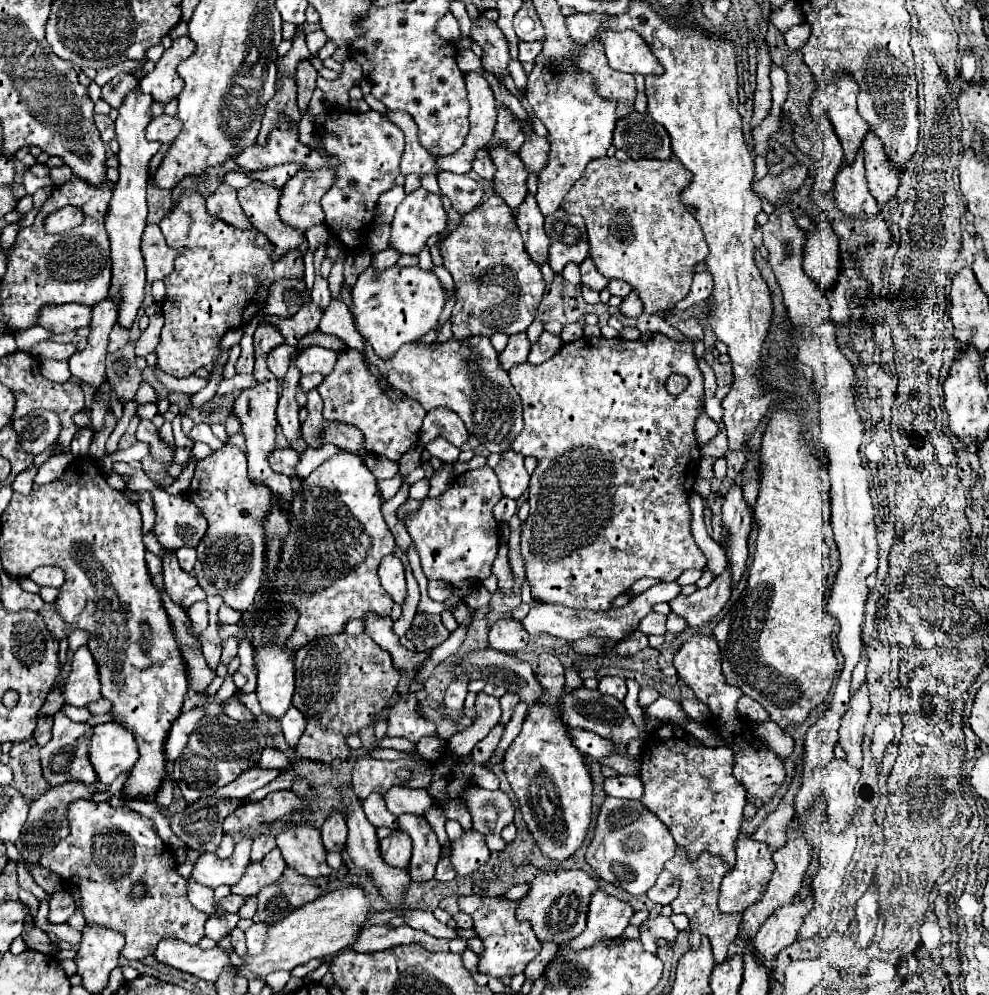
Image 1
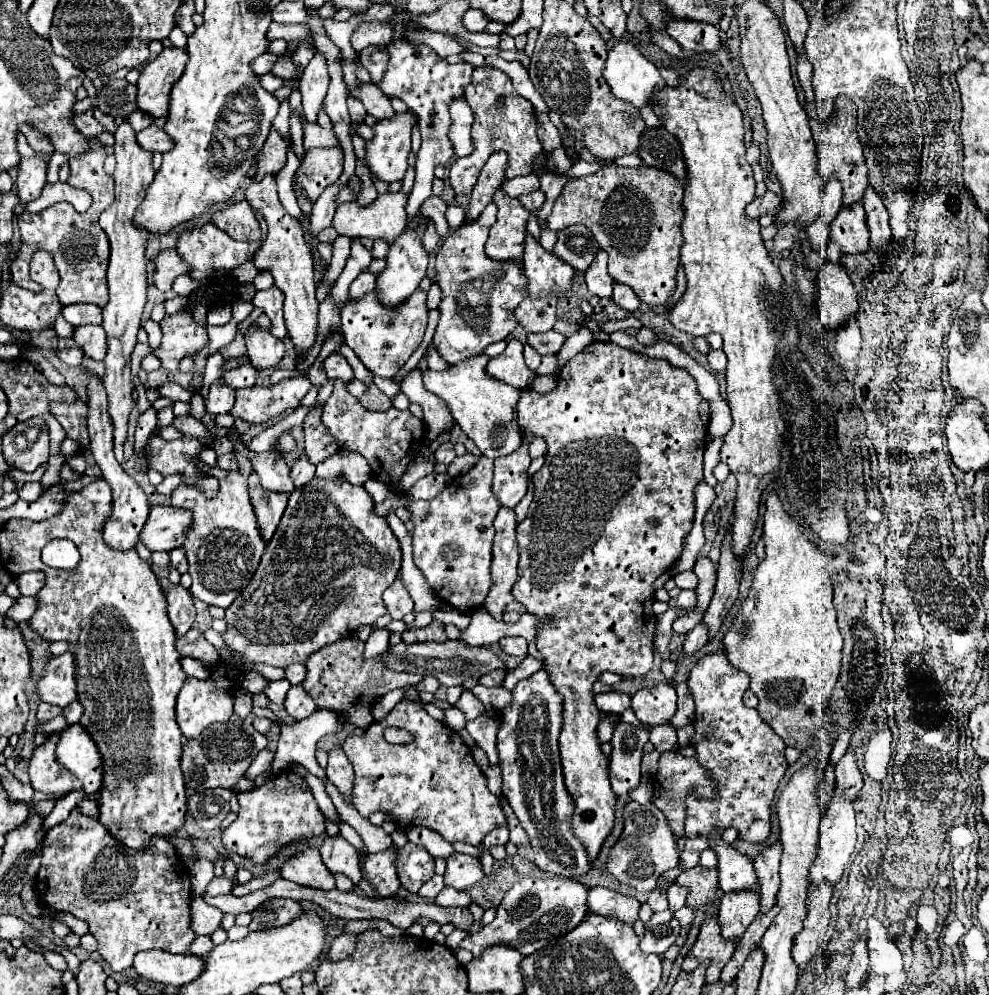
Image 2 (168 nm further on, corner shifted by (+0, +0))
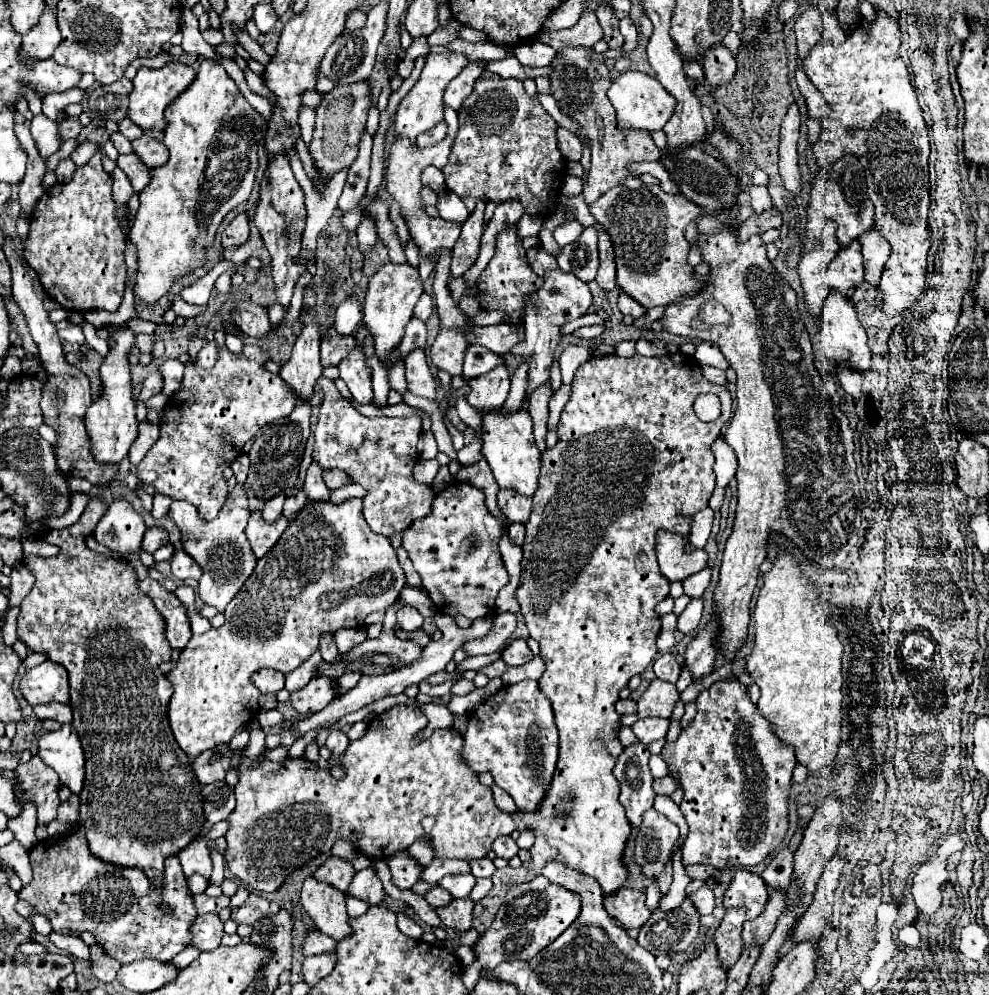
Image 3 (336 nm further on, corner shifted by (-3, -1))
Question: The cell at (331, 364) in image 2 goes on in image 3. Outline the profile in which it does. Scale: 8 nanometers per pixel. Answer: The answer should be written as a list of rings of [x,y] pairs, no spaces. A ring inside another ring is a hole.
[[[355,347],[339,365],[341,379],[347,383],[353,401],[361,405],[369,405],[373,401],[373,389],[371,389],[371,369],[367,369],[363,351]]]

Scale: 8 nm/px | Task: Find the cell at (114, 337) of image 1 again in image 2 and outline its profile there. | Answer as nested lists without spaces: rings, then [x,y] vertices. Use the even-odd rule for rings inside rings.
[[[78,326],[72,338],[84,350],[86,356],[90,356],[94,360],[104,360],[104,352],[108,350],[104,328],[100,328],[100,326]]]

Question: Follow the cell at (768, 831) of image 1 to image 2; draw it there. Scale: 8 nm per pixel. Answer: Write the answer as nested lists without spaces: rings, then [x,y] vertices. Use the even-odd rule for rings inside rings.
[[[774,842],[754,856],[754,870],[758,874],[758,882],[762,886],[762,900],[760,912],[766,912],[776,902],[776,892],[780,888],[780,856],[782,856],[782,842]]]

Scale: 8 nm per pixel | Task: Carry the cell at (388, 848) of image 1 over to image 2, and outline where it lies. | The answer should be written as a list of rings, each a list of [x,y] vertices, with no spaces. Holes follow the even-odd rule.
[[[394,846],[378,854],[368,854],[368,858],[362,862],[362,870],[382,898],[398,892],[400,880],[396,876],[396,848]]]

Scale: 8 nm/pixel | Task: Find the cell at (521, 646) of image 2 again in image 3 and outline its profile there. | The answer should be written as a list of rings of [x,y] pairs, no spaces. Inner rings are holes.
[[[513,639],[505,649],[501,659],[509,665],[509,667],[517,667],[517,665],[525,665],[527,661],[533,659],[531,649],[527,647],[527,643],[523,639]]]

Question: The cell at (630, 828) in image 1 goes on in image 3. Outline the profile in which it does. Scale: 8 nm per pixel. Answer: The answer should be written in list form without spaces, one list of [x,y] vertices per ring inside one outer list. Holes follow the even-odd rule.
[[[649,809],[643,815],[643,825],[637,835],[635,861],[649,879],[657,877],[663,871],[665,861],[669,859],[671,847],[679,837],[679,829],[663,813]]]

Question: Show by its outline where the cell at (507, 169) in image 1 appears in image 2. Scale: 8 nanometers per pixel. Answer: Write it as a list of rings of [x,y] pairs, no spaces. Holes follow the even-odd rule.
[[[502,186],[496,190],[494,202],[498,204],[498,220],[490,230],[486,254],[494,260],[522,258],[524,228],[530,212],[522,206],[518,198],[506,196]]]

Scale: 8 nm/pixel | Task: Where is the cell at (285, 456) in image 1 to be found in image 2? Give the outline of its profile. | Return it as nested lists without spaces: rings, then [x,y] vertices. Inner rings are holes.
[[[234,426],[231,427],[226,437],[235,443],[235,453],[246,456],[250,460],[264,488],[272,492],[286,492],[286,494],[294,490],[294,484],[290,478],[290,466],[286,464],[284,456],[276,456],[276,451],[261,453],[250,451]]]

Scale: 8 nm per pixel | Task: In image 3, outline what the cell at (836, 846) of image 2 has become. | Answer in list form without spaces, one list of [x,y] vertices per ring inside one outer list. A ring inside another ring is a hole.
[[[837,855],[825,865],[825,871],[817,881],[813,903],[807,907],[807,911],[793,927],[793,943],[821,939],[821,933],[833,911],[833,899],[835,899],[835,889],[839,885],[841,869],[843,869],[843,861]]]

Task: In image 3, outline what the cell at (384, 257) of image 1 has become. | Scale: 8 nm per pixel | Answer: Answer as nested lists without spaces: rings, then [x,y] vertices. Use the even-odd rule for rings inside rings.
[[[351,295],[339,305],[335,313],[335,329],[339,331],[339,335],[351,335],[357,323],[361,321],[361,317],[363,317],[363,311],[359,307],[359,301],[355,295]]]

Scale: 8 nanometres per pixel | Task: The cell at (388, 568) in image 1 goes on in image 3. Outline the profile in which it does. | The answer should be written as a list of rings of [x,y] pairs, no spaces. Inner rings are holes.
[[[403,607],[397,611],[397,625],[405,631],[415,631],[423,627],[423,615],[415,607]]]

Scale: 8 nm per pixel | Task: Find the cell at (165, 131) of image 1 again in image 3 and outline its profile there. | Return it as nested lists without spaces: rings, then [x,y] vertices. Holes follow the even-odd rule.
[[[147,135],[133,141],[133,151],[149,169],[155,169],[155,167],[163,165],[167,161],[167,157],[169,157],[165,145],[161,141],[157,141],[157,139],[147,137]]]

